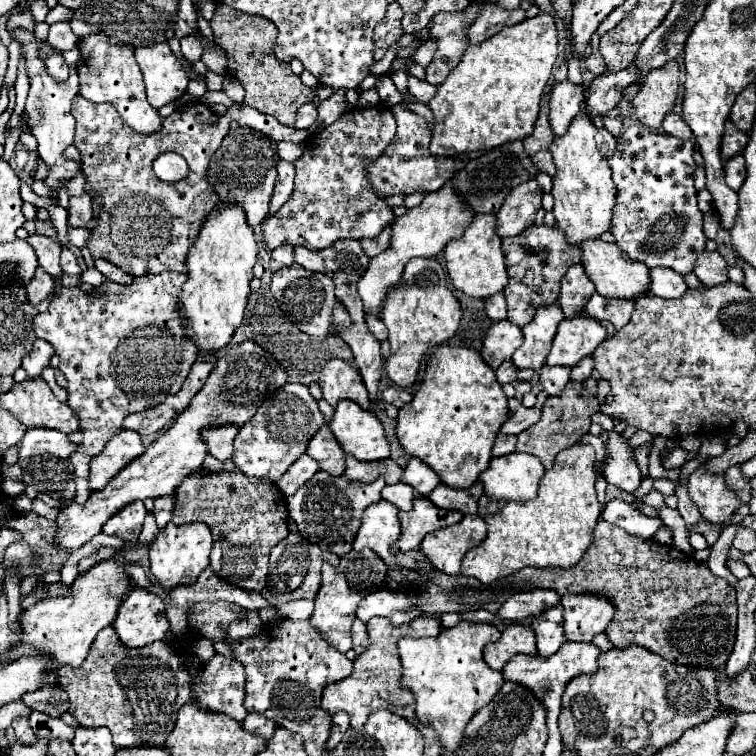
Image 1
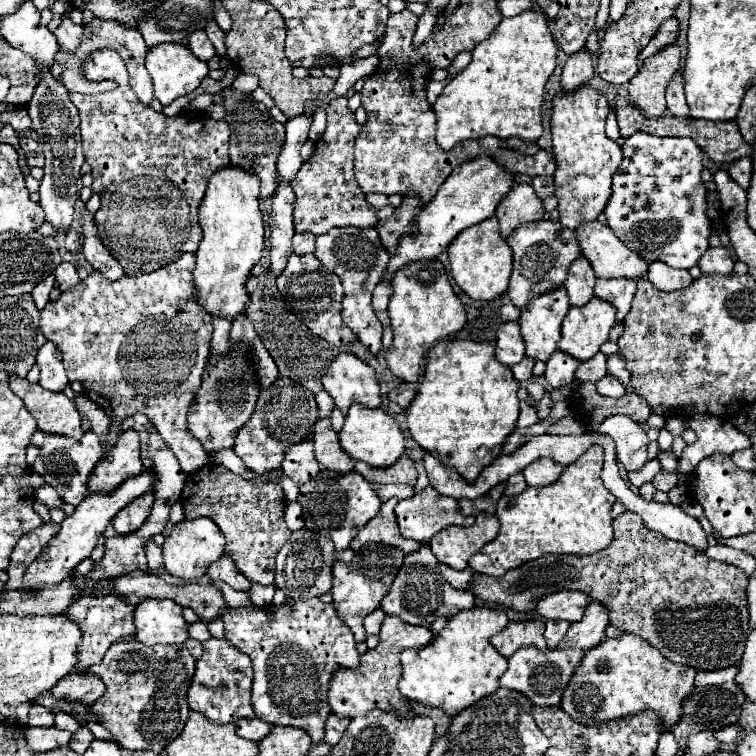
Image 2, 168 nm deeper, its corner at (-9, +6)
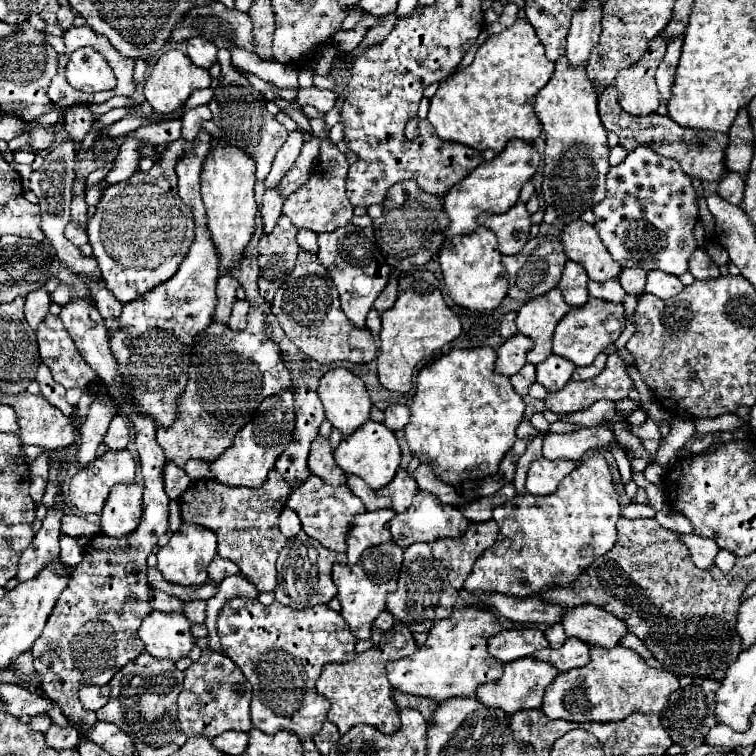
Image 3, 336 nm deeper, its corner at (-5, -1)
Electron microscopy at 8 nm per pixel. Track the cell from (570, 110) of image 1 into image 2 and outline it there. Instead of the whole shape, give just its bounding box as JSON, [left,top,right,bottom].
[561,49,595,91]

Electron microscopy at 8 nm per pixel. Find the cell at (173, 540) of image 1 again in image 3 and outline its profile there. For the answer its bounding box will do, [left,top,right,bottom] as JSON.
[157,522,217,586]

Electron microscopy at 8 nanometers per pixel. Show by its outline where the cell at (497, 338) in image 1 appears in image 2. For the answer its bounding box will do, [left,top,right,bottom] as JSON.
[495,323,525,365]

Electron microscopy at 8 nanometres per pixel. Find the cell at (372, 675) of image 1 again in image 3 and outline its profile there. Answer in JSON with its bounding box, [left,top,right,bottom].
[317,622,417,734]

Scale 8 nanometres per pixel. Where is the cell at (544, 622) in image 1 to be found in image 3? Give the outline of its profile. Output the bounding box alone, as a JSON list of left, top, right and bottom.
[545,624,567,648]

